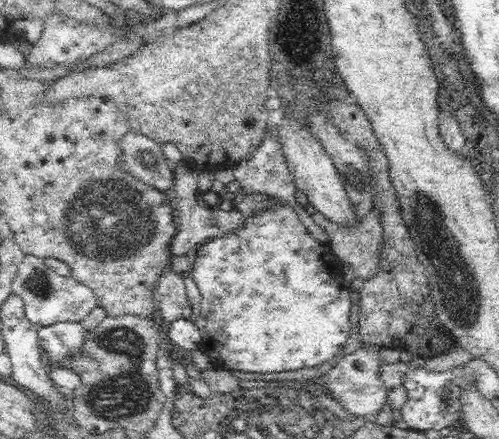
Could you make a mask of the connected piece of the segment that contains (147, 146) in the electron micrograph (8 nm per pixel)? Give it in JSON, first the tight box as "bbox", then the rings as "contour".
{"bbox":[119,129,176,192],"contour":[[[129,129],[119,146],[119,168],[123,171],[162,192],[168,192],[174,186],[176,162],[165,158],[161,145],[155,144],[150,137]]]}

